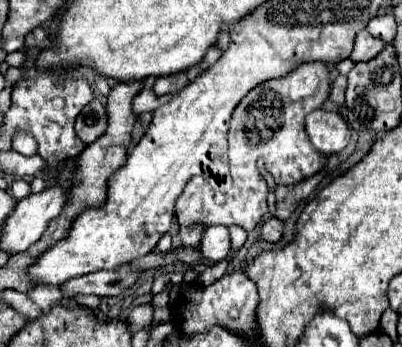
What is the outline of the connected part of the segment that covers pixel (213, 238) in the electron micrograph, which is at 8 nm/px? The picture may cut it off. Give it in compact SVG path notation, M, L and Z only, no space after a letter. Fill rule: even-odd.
M209 226L203 232L203 240L201 240L201 248L203 254L211 260L211 262L221 262L227 258L231 242L229 242L229 230L225 226Z

